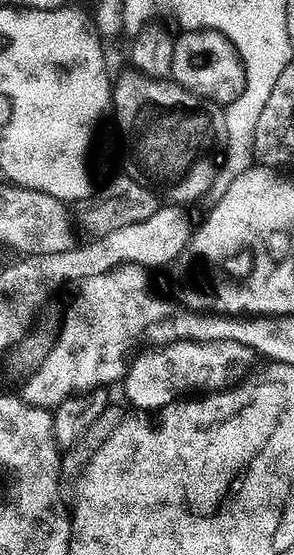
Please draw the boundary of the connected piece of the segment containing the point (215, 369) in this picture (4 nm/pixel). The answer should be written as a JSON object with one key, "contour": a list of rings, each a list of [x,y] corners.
{"contour":[[[180,340],[158,347],[158,350],[146,353],[137,360],[135,358],[125,372],[122,388],[133,408],[153,411],[185,395],[227,391],[249,374],[247,371],[257,359],[255,351],[246,345],[238,345],[238,341],[196,343]]]}

